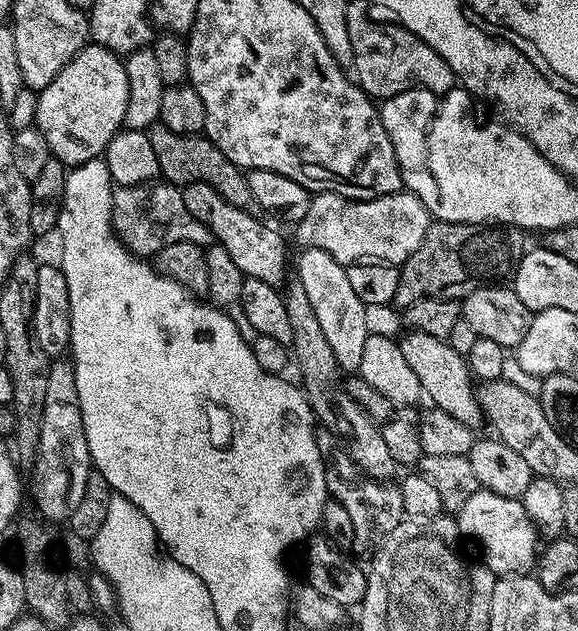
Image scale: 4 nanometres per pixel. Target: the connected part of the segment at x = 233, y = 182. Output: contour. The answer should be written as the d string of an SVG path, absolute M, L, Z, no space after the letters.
M160 125L148 128L147 134L151 145L155 148L155 159L159 161L161 175L168 182L174 185L184 185L187 183L206 183L211 185L235 209L246 211L248 215L260 216L262 214L259 201L255 201L255 196L251 193L251 188L245 180L246 172L227 161L223 153L212 141L200 135L180 135L171 133L171 129Z

